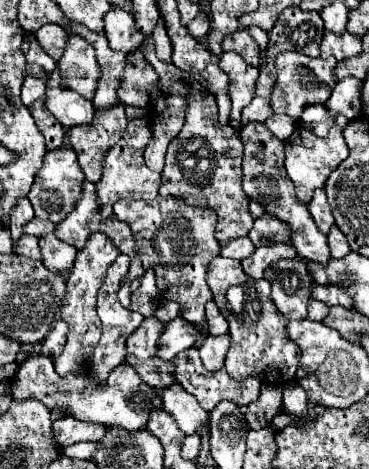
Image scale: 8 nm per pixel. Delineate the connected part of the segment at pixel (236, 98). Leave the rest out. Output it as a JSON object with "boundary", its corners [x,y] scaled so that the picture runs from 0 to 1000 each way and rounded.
{"boundary":[[[604,113],[593,122],[593,143],[621,160],[621,207],[631,220],[621,267],[631,275],[648,275],[653,271],[653,237],[691,207],[702,147],[669,139],[648,113]]]}

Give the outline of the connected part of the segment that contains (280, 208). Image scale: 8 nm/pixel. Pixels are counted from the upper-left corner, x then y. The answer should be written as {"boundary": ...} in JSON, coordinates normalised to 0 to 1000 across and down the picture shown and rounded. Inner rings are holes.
{"boundary":[[[675,262],[648,279],[648,292],[664,309],[664,335],[659,335],[659,407],[675,424],[702,429],[718,437],[729,458],[745,458],[751,467],[783,475],[794,484],[794,527],[816,548],[832,557],[892,557],[892,522],[886,505],[859,488],[843,454],[832,450],[832,437],[810,433],[799,420],[799,399],[783,386],[767,343],[767,301],[751,296],[713,262]]]}

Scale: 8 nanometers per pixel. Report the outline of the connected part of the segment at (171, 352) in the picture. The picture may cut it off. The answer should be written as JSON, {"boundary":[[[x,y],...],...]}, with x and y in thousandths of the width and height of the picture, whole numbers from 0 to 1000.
{"boundary":[[[480,676],[447,693],[447,710],[436,714],[436,727],[425,736],[431,761],[463,770],[485,748],[528,740],[539,723],[545,723],[545,706],[528,693],[507,689],[496,676]]]}

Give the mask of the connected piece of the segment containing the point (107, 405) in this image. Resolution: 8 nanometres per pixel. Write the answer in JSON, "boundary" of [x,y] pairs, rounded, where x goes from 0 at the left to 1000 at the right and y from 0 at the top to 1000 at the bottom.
{"boundary":[[[89,757],[51,778],[30,838],[35,838],[41,855],[100,851],[133,876],[176,872],[182,885],[192,885],[214,898],[241,898],[241,902],[268,902],[268,906],[322,906],[350,919],[388,915],[398,906],[409,872],[436,872],[436,851],[425,846],[415,825],[388,817],[382,804],[344,774],[328,774],[317,787],[306,787],[306,795],[295,795],[285,821],[274,821],[263,812],[263,804],[252,804],[252,800],[165,804],[149,795],[144,770],[133,761]]]}

